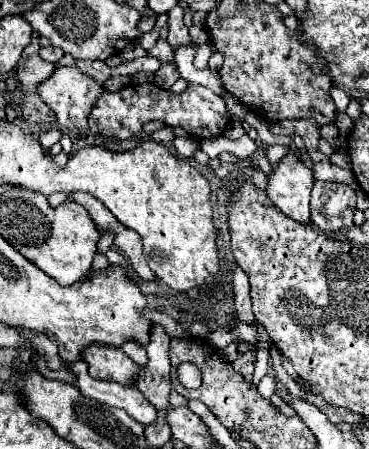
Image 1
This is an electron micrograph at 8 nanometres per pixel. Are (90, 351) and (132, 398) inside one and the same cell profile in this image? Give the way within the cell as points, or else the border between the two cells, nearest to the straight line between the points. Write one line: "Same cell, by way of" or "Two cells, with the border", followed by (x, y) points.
Two cells, with the border (81, 359), (87, 364), (88, 374), (98, 380), (115, 380), (124, 386), (136, 386)

